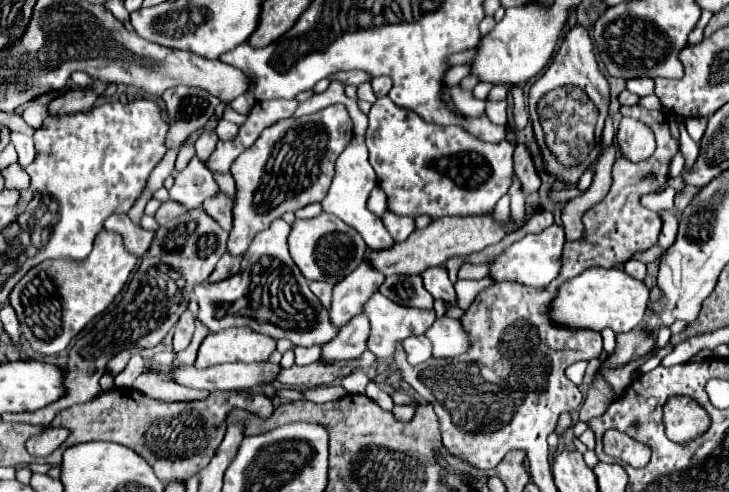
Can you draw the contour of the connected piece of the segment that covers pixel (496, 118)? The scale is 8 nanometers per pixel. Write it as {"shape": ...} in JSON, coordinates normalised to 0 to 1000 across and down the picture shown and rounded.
{"shape":[[[667,207],[667,236],[678,252],[694,252],[694,207]]]}

